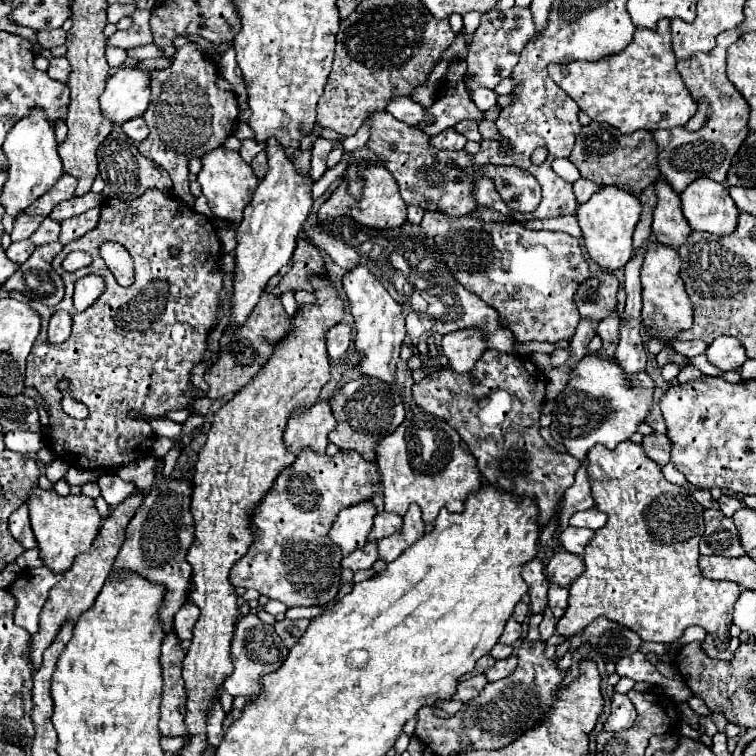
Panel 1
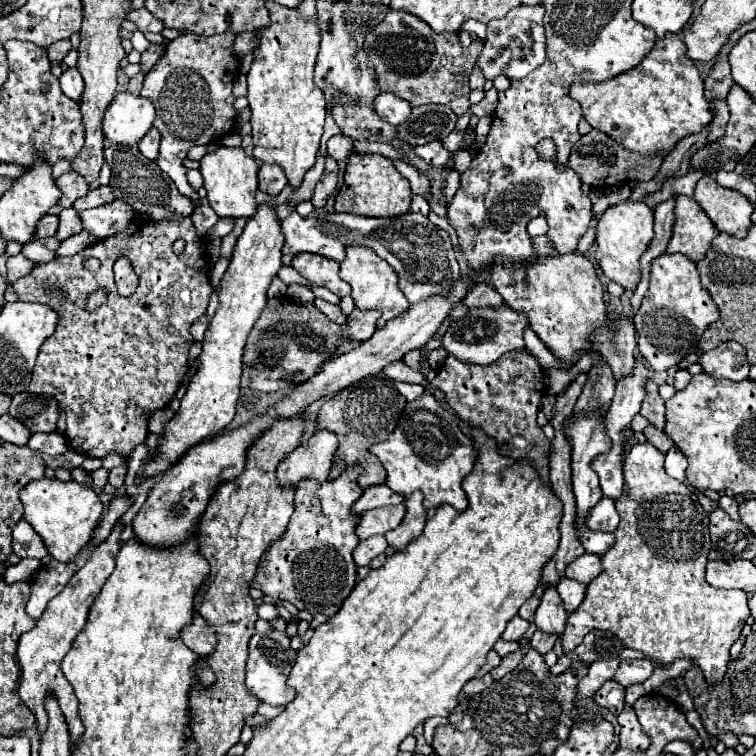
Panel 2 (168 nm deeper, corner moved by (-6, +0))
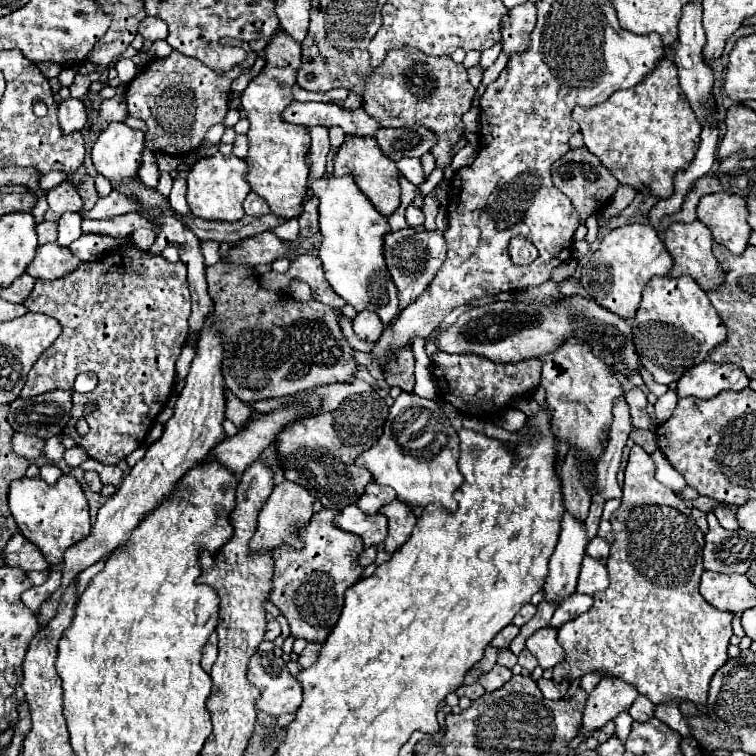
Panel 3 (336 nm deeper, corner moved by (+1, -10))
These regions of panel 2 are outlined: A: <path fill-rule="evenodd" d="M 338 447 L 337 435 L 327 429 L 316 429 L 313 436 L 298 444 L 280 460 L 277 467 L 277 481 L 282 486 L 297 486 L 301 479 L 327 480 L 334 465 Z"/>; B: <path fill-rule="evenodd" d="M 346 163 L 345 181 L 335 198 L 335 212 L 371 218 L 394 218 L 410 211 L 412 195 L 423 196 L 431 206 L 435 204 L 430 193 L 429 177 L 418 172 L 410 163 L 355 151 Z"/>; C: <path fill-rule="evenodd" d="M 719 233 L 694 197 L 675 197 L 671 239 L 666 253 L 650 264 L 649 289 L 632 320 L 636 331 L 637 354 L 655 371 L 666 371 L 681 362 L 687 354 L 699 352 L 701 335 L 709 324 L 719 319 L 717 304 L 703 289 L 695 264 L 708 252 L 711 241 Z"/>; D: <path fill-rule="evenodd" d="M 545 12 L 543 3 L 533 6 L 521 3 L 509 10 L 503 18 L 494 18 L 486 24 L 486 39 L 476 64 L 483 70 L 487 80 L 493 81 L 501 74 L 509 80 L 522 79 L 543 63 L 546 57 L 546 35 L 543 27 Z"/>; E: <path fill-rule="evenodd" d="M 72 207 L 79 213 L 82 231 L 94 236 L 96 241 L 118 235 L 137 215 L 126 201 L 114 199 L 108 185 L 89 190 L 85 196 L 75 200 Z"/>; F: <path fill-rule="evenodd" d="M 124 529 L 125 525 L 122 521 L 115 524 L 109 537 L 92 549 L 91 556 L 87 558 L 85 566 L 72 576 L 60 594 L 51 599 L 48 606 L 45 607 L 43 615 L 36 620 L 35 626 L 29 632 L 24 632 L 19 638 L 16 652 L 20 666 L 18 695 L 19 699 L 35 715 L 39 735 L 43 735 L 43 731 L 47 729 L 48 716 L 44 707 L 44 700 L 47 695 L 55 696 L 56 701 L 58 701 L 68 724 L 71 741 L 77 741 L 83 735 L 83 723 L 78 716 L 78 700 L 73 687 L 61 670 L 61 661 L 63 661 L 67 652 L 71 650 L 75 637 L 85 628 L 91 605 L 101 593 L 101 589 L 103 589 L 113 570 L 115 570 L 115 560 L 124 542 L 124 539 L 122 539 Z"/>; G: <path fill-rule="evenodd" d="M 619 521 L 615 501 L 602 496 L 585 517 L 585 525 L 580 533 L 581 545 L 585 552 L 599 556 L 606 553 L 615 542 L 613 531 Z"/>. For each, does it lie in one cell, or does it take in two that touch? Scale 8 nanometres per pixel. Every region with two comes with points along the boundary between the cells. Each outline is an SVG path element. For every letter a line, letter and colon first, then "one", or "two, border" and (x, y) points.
A: one
B: two, border (392, 160), (394, 167), (409, 182), (412, 194)
C: two, border (666, 253), (683, 253), (694, 262)
D: one
E: two, border (114, 200), (96, 207), (83, 209), (80, 213)
F: one
G: two, border (584, 528), (598, 530), (612, 533)

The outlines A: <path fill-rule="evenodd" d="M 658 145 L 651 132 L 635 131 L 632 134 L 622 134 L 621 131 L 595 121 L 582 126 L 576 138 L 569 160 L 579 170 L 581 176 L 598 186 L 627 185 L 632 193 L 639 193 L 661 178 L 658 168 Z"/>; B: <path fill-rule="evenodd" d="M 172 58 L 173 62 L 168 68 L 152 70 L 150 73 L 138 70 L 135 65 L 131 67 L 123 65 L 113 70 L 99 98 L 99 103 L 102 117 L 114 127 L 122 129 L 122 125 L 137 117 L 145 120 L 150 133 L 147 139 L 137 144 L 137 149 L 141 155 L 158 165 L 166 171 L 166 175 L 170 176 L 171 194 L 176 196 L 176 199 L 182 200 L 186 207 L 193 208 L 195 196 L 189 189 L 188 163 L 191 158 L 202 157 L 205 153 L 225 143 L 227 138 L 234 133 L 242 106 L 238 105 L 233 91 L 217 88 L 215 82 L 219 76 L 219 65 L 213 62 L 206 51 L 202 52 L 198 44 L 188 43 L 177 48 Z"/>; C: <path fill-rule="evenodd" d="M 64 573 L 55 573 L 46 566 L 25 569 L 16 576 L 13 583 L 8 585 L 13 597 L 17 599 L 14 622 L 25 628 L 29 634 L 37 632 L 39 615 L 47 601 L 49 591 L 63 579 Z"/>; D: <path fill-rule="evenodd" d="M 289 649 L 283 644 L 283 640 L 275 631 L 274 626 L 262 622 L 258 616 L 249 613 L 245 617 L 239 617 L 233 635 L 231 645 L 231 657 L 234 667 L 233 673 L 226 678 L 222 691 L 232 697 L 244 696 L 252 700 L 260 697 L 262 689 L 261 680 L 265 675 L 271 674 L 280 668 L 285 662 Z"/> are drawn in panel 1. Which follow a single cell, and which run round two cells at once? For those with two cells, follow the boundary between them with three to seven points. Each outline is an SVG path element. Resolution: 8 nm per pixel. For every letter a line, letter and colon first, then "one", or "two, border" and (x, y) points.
A: one
B: two, border (150, 73), (149, 103), (142, 117)
C: one
D: one

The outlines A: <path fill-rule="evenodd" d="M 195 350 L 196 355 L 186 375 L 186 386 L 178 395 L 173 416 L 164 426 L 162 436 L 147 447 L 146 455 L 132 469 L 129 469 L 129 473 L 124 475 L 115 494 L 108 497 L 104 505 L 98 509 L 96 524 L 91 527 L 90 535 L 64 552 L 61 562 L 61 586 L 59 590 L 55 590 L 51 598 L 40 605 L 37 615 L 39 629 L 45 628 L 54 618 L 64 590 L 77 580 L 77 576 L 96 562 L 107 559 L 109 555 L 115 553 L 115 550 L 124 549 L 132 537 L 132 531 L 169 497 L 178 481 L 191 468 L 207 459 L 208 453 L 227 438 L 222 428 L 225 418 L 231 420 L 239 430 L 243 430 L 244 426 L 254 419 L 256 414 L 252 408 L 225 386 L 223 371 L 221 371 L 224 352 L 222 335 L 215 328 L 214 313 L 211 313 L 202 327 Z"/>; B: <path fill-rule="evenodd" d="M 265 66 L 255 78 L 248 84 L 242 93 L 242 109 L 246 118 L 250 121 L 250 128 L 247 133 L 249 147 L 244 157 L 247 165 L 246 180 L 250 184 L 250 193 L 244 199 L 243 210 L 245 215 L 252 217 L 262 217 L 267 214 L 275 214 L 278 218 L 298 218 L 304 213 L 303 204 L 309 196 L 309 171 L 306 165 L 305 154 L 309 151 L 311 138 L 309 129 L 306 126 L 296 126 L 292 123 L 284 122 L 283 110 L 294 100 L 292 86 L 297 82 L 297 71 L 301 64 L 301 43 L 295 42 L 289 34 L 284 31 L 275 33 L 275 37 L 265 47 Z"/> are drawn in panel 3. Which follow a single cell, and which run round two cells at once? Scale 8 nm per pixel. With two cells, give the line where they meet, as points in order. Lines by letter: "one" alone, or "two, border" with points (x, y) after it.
A: two, border (224, 385), (225, 405), (223, 415), (225, 417)
B: two, border (251, 191), (254, 191), (267, 203), (271, 212)

